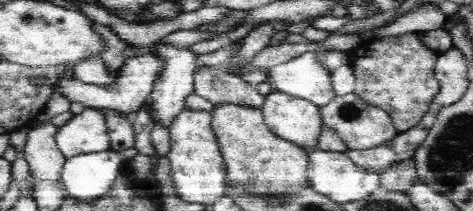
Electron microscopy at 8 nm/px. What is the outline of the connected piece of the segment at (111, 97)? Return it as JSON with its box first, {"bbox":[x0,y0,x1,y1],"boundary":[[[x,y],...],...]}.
{"bbox":[54,51,164,119],"boundary":[[[141,51],[139,56],[133,56],[133,58],[127,60],[122,68],[117,71],[116,79],[113,81],[111,86],[99,86],[96,84],[87,84],[85,82],[79,82],[78,80],[72,79],[72,70],[68,70],[59,76],[58,83],[55,84],[54,92],[59,95],[65,96],[67,104],[72,102],[81,102],[86,107],[99,108],[110,108],[119,115],[130,116],[133,119],[133,115],[140,108],[146,108],[149,102],[150,94],[153,90],[153,84],[159,76],[159,72],[164,68],[164,60],[158,58],[151,51]]]}

